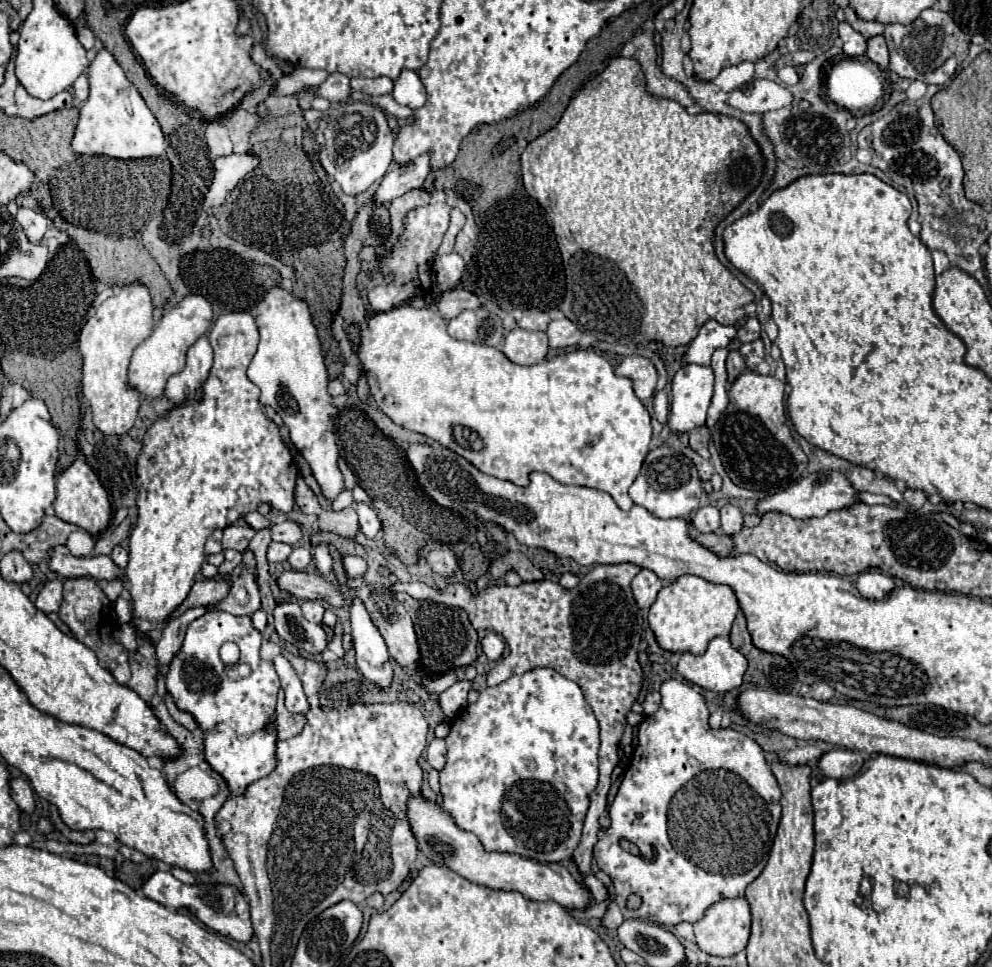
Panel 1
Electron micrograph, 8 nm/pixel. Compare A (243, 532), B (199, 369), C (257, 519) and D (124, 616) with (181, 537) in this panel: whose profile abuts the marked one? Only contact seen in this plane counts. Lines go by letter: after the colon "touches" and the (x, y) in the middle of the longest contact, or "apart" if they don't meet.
A: touches (231, 524)
B: touches (206, 377)
C: touches (248, 512)
D: touches (130, 603)

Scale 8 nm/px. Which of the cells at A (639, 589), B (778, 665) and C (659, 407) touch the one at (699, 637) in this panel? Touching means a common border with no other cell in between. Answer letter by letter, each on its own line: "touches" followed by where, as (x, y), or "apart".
A: touches (656, 597)
B: touches (732, 623)
C: apart

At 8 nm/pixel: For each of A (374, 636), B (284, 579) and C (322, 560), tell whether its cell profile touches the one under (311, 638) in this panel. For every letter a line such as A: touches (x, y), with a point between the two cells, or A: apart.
A: apart
B: touches (294, 597)
C: apart

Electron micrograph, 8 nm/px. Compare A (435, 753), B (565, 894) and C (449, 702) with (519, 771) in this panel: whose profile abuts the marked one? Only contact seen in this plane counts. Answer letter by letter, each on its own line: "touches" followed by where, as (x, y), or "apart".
A: touches (445, 756)
B: touches (484, 847)
C: touches (458, 715)

